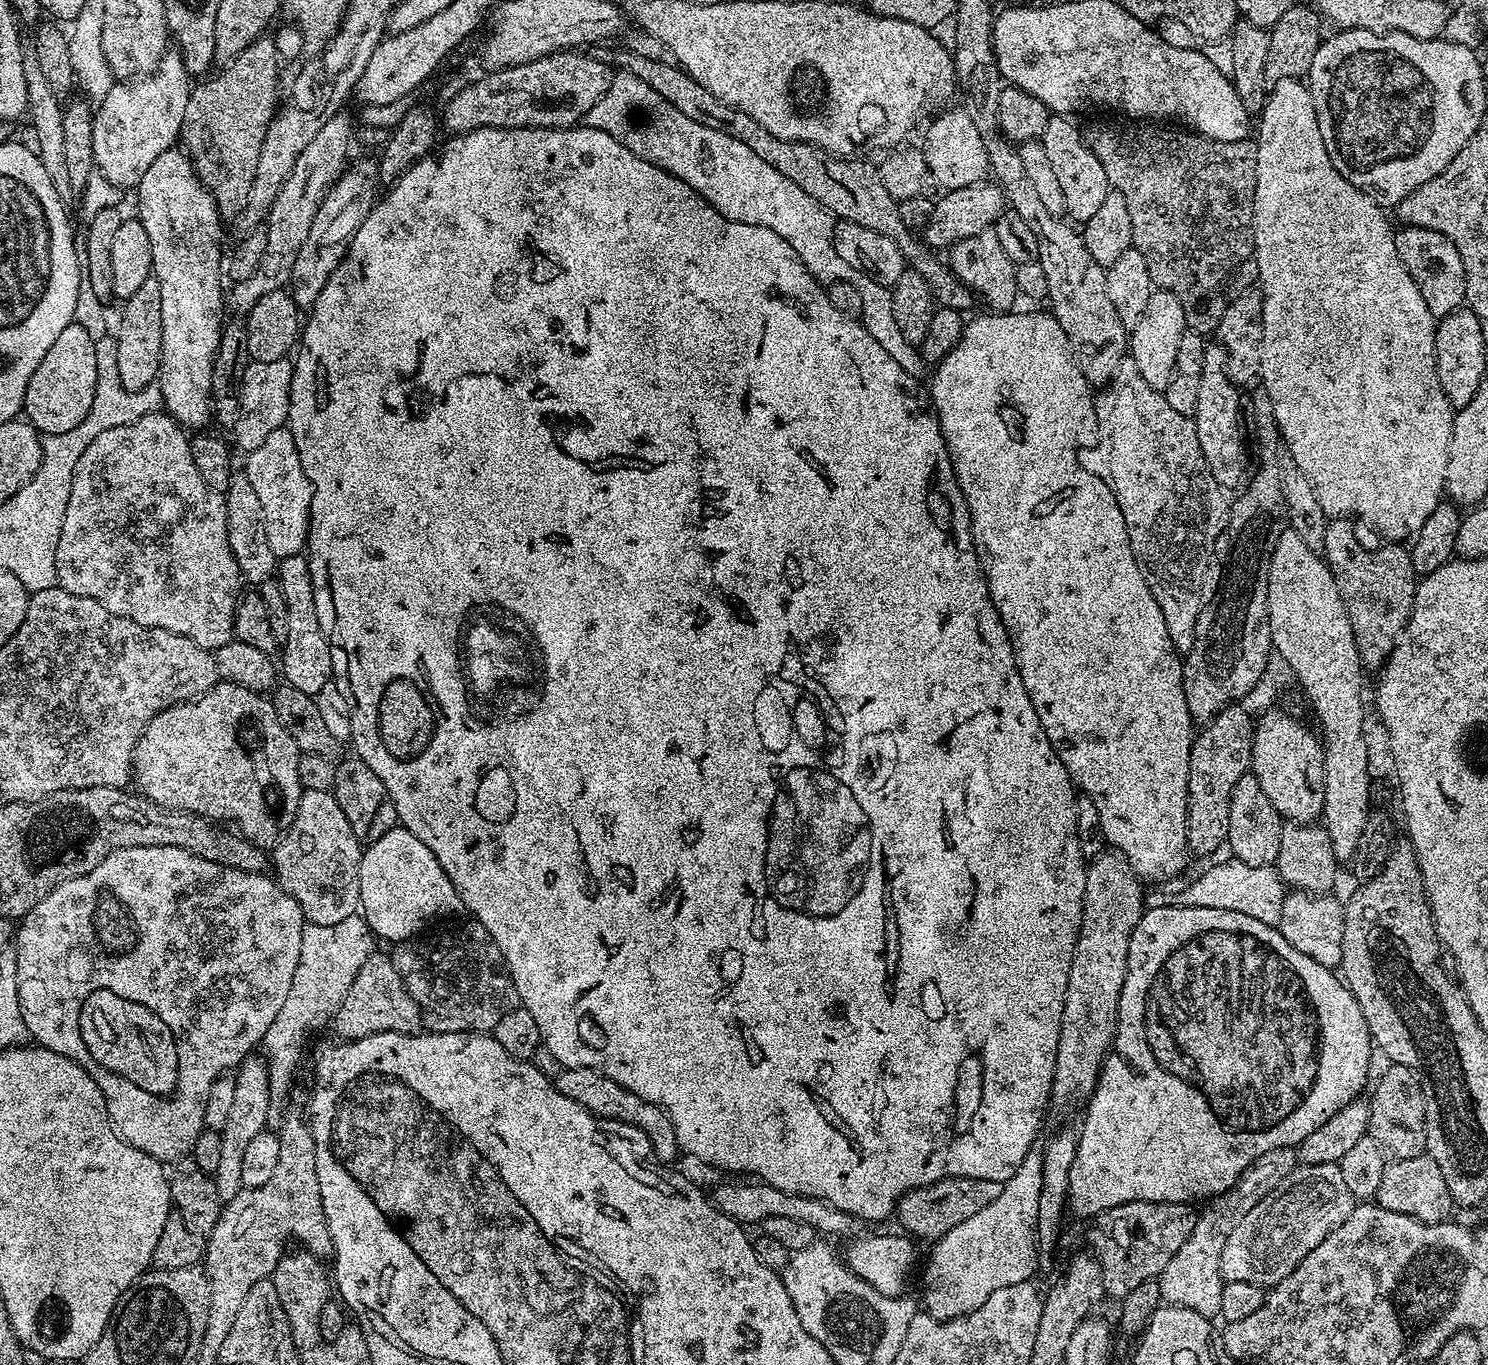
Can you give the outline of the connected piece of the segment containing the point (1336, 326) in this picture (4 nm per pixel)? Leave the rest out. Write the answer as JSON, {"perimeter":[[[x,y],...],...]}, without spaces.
{"perimeter":[[[1303,79],[1298,80],[1278,80],[1271,87],[1268,99],[1264,101],[1264,108],[1258,114],[1260,120],[1260,137],[1255,137],[1254,143],[1258,150],[1258,174],[1256,175],[1256,189],[1254,190],[1254,246],[1256,247],[1256,275],[1258,277],[1258,287],[1264,296],[1262,302],[1262,326],[1263,333],[1260,336],[1260,374],[1259,383],[1270,398],[1270,406],[1274,406],[1274,418],[1280,427],[1280,439],[1283,447],[1292,455],[1291,463],[1298,470],[1302,470],[1302,474],[1306,474],[1306,478],[1310,478],[1310,482],[1315,486],[1318,494],[1318,506],[1322,506],[1322,510],[1330,518],[1357,518],[1361,516],[1364,520],[1369,520],[1378,531],[1385,537],[1388,542],[1404,542],[1415,537],[1417,532],[1422,530],[1422,522],[1426,522],[1426,518],[1430,518],[1430,514],[1434,514],[1434,506],[1438,506],[1446,496],[1444,483],[1446,482],[1446,462],[1450,458],[1450,442],[1452,441],[1452,421],[1454,419],[1454,409],[1451,402],[1446,398],[1446,394],[1442,394],[1442,386],[1438,382],[1438,374],[1436,373],[1436,326],[1437,317],[1430,314],[1430,310],[1426,310],[1426,302],[1422,298],[1422,294],[1418,294],[1418,286],[1414,282],[1414,278],[1410,278],[1410,274],[1406,270],[1406,266],[1398,258],[1398,250],[1394,246],[1394,224],[1384,217],[1385,209],[1370,199],[1366,194],[1362,194],[1362,190],[1358,190],[1346,178],[1342,178],[1342,174],[1338,174],[1338,170],[1334,166],[1334,162],[1330,162],[1330,154],[1326,154],[1326,142],[1322,142],[1322,130],[1318,130],[1318,114],[1314,110],[1314,98],[1312,92],[1308,88],[1307,83]]]}

